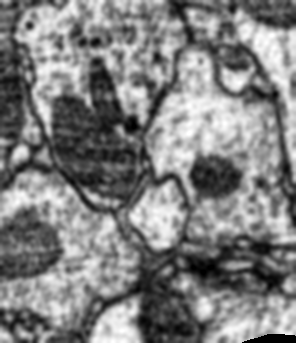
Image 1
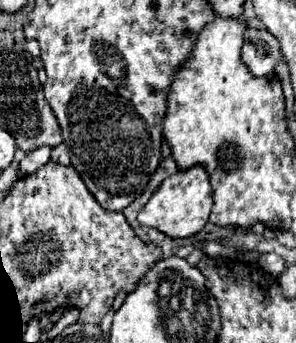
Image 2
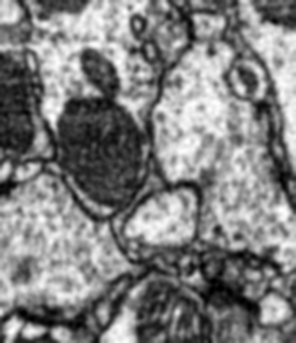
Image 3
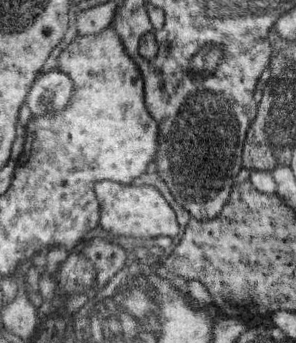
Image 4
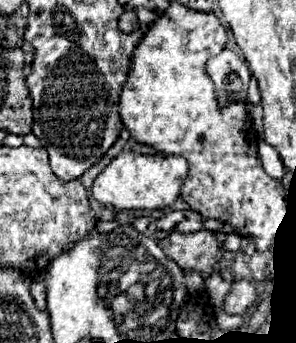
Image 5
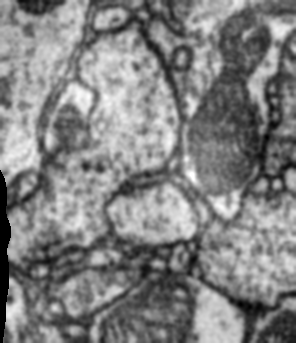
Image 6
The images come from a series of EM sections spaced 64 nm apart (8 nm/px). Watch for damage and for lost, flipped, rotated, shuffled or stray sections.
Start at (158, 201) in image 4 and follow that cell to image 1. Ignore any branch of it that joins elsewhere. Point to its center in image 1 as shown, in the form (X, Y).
(159, 216)

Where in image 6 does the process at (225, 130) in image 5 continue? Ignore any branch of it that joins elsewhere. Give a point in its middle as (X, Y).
(133, 129)

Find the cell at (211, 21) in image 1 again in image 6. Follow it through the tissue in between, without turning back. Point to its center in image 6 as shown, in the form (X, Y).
(107, 19)

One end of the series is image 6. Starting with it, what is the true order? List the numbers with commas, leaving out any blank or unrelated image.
6, 5, 4, 3, 2, 1

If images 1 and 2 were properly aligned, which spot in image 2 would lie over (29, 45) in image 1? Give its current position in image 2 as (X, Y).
(37, 42)

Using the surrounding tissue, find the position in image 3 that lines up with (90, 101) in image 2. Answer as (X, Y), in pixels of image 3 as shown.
(90, 123)

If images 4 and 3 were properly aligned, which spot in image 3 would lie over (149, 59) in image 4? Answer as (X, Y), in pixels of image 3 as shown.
(149, 63)

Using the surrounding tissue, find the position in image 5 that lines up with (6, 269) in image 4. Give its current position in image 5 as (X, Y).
(260, 249)

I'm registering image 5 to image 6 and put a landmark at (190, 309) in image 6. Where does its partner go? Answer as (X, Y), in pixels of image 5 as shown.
(96, 262)

